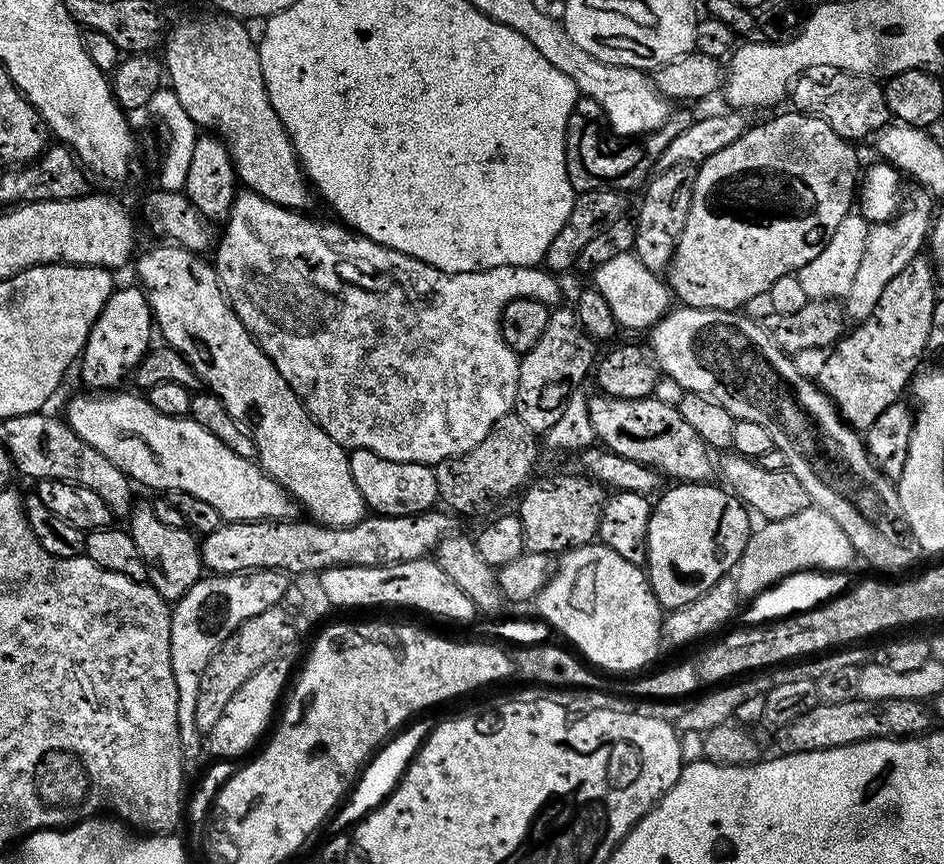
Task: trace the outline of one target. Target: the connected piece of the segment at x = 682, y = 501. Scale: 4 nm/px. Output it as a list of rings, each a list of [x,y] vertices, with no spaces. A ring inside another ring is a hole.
[[[677,483],[674,486],[677,488],[661,491],[660,501],[657,499],[652,505],[646,571],[661,609],[695,604],[699,596],[705,596],[740,561],[750,535],[749,509],[731,491],[715,488],[713,484]]]

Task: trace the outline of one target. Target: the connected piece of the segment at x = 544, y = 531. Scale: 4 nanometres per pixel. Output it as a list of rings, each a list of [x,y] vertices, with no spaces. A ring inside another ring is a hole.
[[[560,472],[557,476],[533,479],[519,497],[518,515],[524,531],[524,547],[529,552],[563,554],[597,539],[596,531],[606,492],[587,475]],[[536,480],[536,481],[535,481]],[[604,491],[604,492],[603,492]],[[524,496],[524,497],[523,497]]]

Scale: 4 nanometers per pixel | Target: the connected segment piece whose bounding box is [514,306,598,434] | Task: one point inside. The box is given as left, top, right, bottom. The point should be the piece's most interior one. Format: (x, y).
(559, 362)

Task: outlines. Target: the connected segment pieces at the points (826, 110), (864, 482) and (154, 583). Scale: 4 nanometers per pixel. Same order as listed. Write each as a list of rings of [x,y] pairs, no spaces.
[[[833,71],[825,80],[815,80],[815,75],[805,74],[792,85],[790,89],[791,107],[797,112],[803,112],[805,116],[813,116],[822,122],[826,122],[826,126],[830,126],[830,130],[834,130],[834,134],[838,134],[844,140],[849,142],[857,142],[856,140],[864,140],[875,137],[876,131],[883,128],[889,123],[888,106],[884,97],[884,89],[879,79],[871,76],[859,76],[857,72]]]
[[[676,306],[671,309],[657,324],[653,324],[650,329],[652,335],[652,352],[650,348],[650,356],[657,368],[667,379],[678,382],[678,386],[682,386],[685,392],[693,392],[694,394],[702,394],[707,400],[713,400],[718,406],[726,406],[726,410],[730,410],[730,414],[735,416],[737,420],[749,420],[750,422],[758,422],[758,426],[763,426],[766,434],[770,434],[772,439],[772,447],[776,448],[784,455],[784,462],[787,471],[794,474],[794,478],[798,478],[798,482],[802,482],[802,486],[806,486],[806,494],[809,501],[813,505],[821,508],[833,516],[834,520],[850,538],[853,544],[855,555],[860,560],[864,559],[866,563],[873,564],[876,568],[885,568],[885,573],[896,574],[899,568],[908,568],[916,559],[922,556],[918,542],[914,538],[914,534],[908,528],[908,523],[904,517],[902,510],[902,502],[900,501],[899,487],[889,477],[883,475],[876,463],[868,455],[868,446],[865,437],[861,435],[857,429],[853,428],[840,411],[836,409],[832,397],[828,396],[820,389],[819,383],[815,379],[798,374],[798,370],[794,366],[792,356],[783,352],[775,342],[772,341],[772,334],[768,331],[763,323],[760,324],[756,320],[751,320],[745,313],[740,310],[731,312],[723,312],[717,308],[690,308],[687,306]]]
[[[133,503],[126,517],[126,530],[130,538],[134,538],[134,546],[138,546],[142,562],[148,567],[147,583],[162,599],[169,602],[180,600],[182,594],[202,578],[205,567],[200,557],[200,540],[187,527],[166,526],[166,522],[161,522],[158,514],[154,514],[151,503]]]

